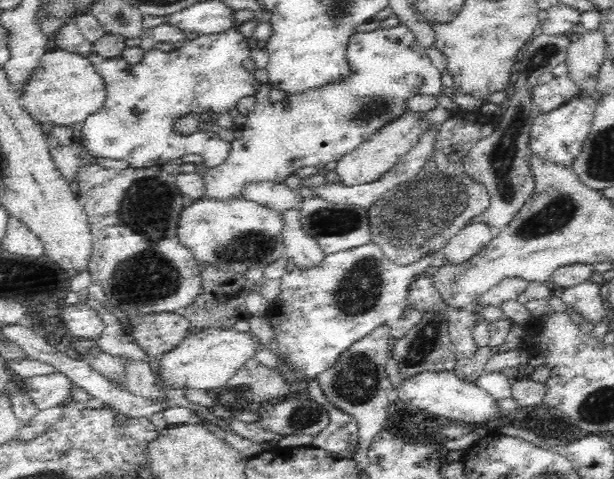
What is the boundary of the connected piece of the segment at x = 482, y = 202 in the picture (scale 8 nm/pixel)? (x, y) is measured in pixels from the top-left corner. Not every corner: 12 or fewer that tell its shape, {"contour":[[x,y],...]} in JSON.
{"contour":[[458,109],[420,173],[368,207],[394,266],[441,253],[489,208],[463,160],[500,127]]}

